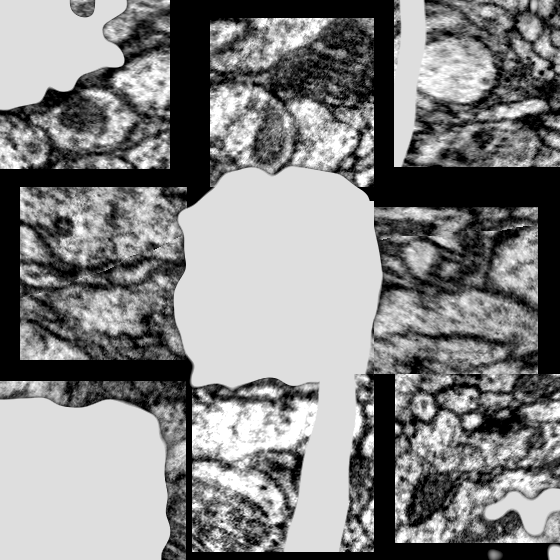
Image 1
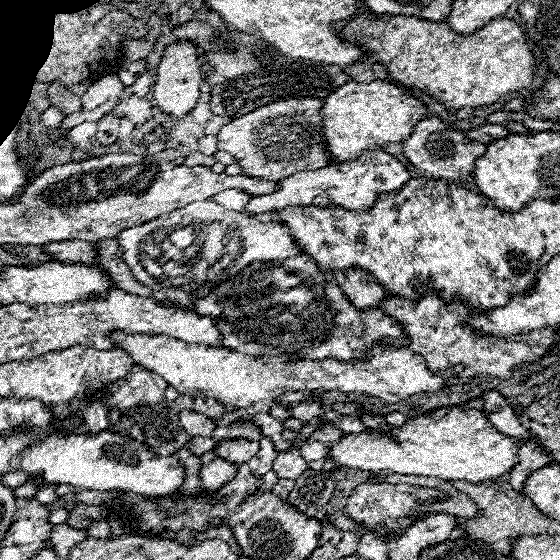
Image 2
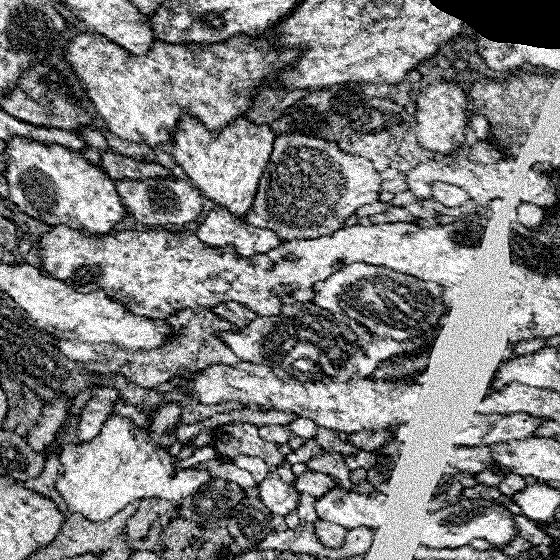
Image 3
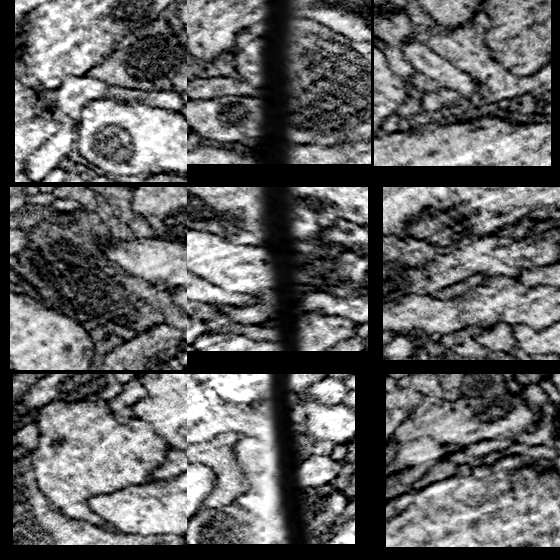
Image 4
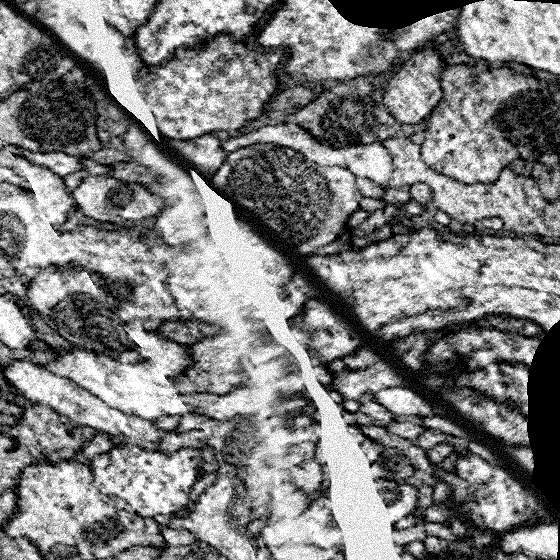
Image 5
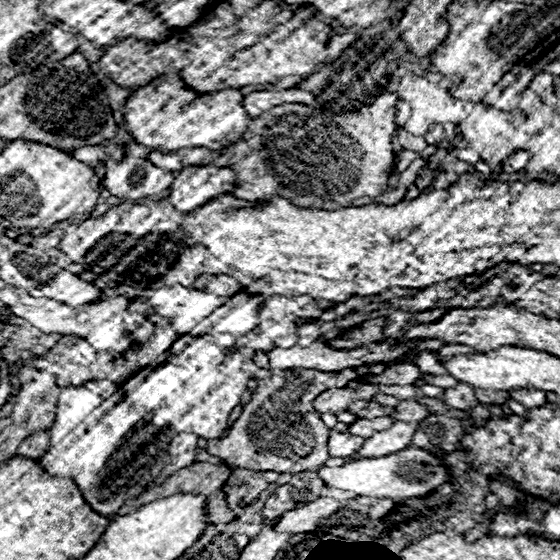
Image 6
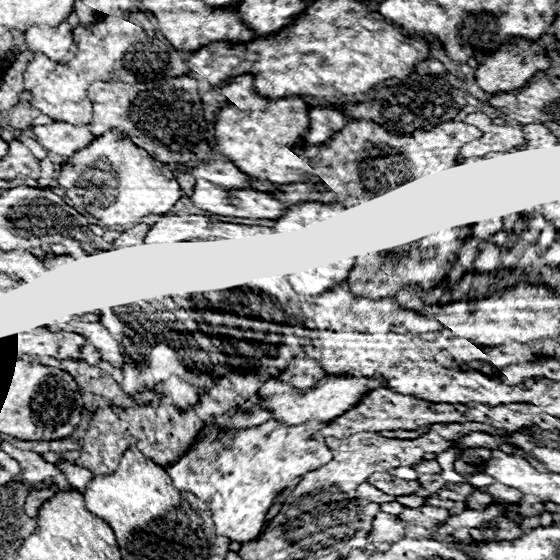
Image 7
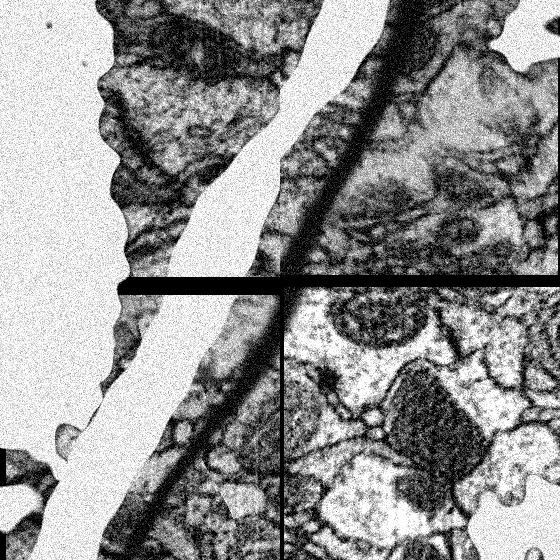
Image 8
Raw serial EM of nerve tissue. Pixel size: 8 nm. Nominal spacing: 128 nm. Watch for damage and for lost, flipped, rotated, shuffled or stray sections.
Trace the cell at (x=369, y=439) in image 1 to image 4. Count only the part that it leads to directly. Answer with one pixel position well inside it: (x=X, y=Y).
(x=334, y=423)

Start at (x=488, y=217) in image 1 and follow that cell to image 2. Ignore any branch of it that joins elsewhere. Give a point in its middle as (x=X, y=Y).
(x=109, y=258)

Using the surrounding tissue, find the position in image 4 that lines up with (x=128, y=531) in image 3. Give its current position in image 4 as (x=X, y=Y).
(x=205, y=464)

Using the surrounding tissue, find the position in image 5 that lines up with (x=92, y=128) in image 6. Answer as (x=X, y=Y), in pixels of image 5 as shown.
(x=84, y=142)

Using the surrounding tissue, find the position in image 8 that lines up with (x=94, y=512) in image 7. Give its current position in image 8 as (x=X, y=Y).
(x=509, y=429)

